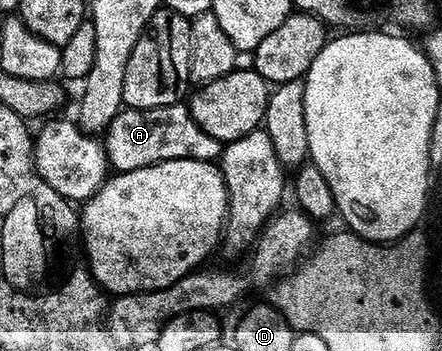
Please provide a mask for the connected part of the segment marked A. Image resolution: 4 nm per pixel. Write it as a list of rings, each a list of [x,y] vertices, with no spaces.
[[[175,102],[162,108],[130,110],[121,108],[118,116],[110,120],[102,135],[104,151],[108,153],[108,164],[116,172],[134,172],[134,168],[146,168],[166,160],[202,160],[212,162],[219,159],[222,144],[214,140],[202,128],[184,102]]]

